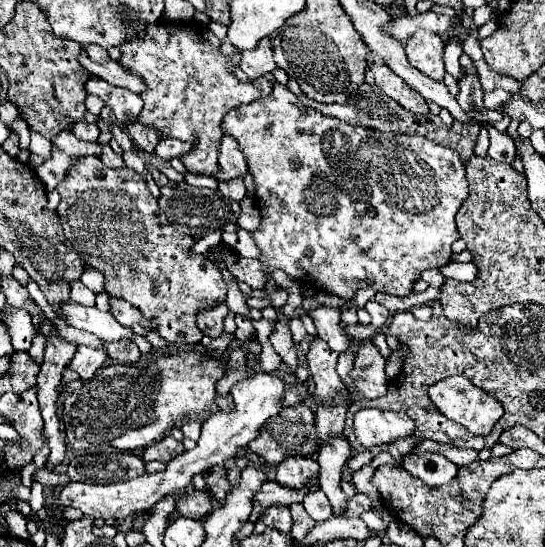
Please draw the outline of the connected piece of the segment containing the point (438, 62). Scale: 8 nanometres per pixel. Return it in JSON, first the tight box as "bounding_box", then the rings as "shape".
{"bounding_box":[404,31,444,81],"shape":[[[416,31],[408,43],[404,45],[408,61],[424,75],[432,77],[434,81],[442,81],[444,71],[444,39],[436,33]]]}

